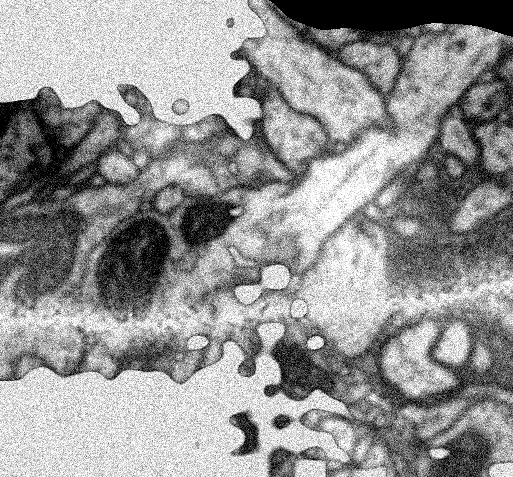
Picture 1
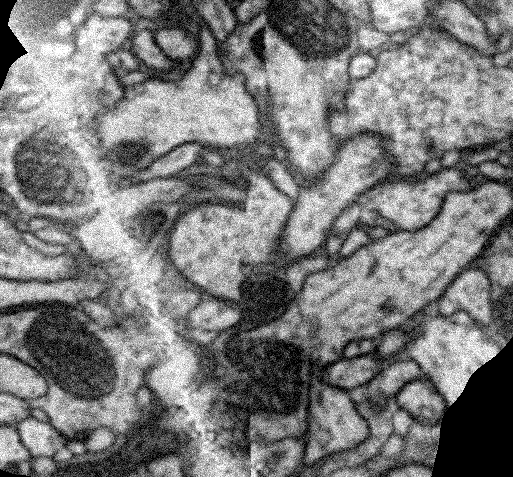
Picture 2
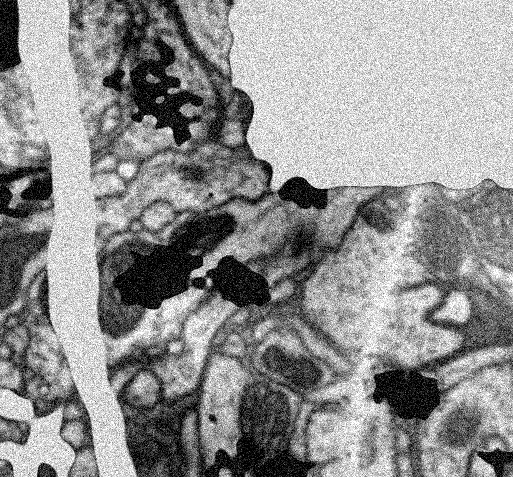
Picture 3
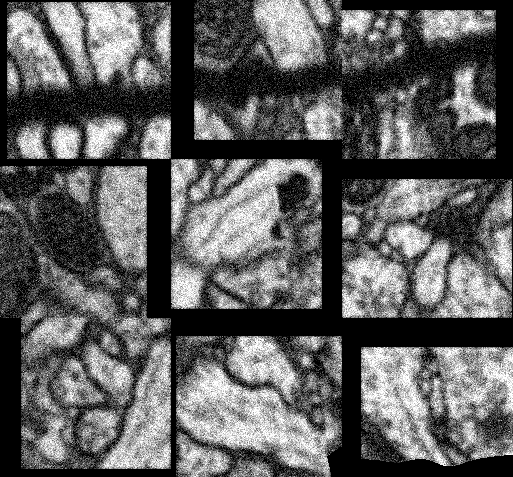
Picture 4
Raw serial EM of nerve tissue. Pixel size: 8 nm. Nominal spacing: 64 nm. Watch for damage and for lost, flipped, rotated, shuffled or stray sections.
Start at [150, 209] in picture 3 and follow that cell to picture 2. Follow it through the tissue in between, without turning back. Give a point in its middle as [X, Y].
[361, 66]

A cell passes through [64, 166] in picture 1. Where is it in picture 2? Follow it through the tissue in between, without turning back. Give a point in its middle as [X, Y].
[451, 15]

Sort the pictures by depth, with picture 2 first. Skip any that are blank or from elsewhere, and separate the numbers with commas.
2, 4, 1, 3

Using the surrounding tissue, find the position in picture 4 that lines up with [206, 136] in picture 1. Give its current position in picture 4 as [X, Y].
[310, 268]

